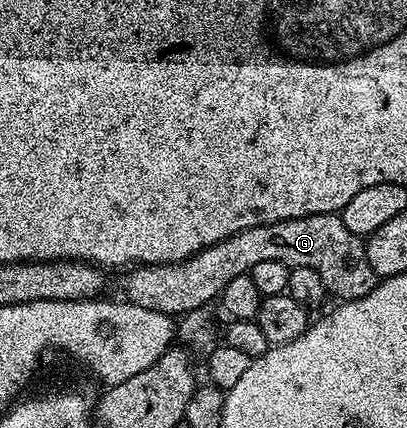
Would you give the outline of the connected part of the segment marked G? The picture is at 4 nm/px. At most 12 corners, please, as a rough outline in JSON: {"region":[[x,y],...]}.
{"region":[[325,212],[131,267],[129,303],[178,318],[256,262],[308,266],[342,302],[376,283],[363,237]]}

